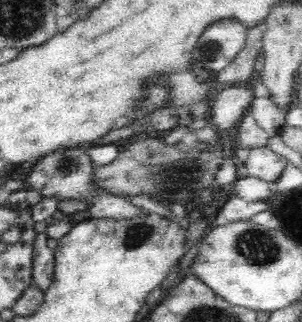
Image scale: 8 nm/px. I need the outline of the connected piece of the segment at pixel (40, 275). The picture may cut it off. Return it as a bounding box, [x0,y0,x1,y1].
[33,232,55,291]

